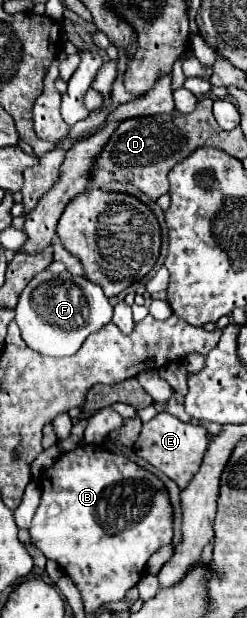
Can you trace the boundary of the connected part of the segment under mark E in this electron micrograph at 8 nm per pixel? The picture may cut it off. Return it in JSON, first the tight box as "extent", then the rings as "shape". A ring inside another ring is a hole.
{"extent":[133,412,209,490],"shape":[[[159,412],[153,420],[143,424],[143,430],[141,430],[139,440],[135,442],[133,450],[139,458],[143,458],[153,468],[161,470],[183,490],[189,484],[189,480],[193,478],[193,474],[199,470],[207,444],[209,444],[209,434],[203,426],[193,424],[193,422],[181,422],[179,418],[175,418],[167,412]]]}

